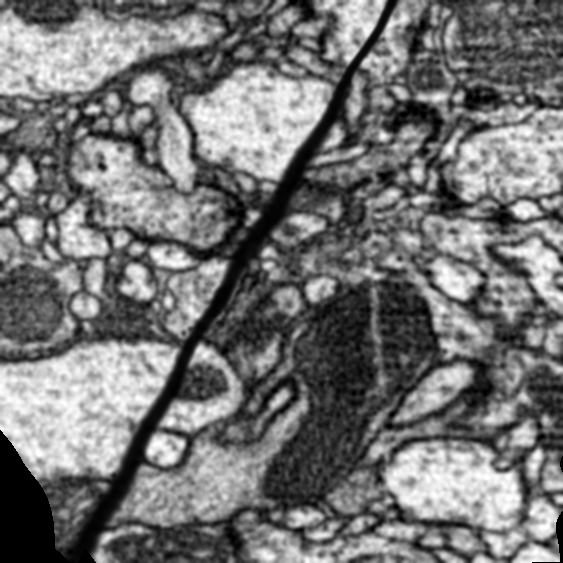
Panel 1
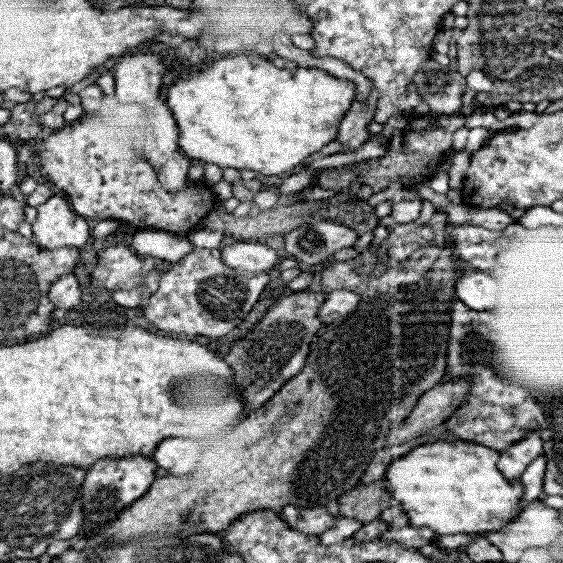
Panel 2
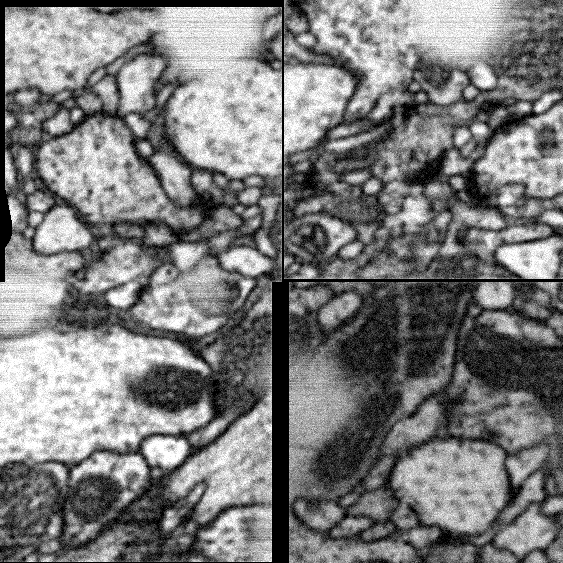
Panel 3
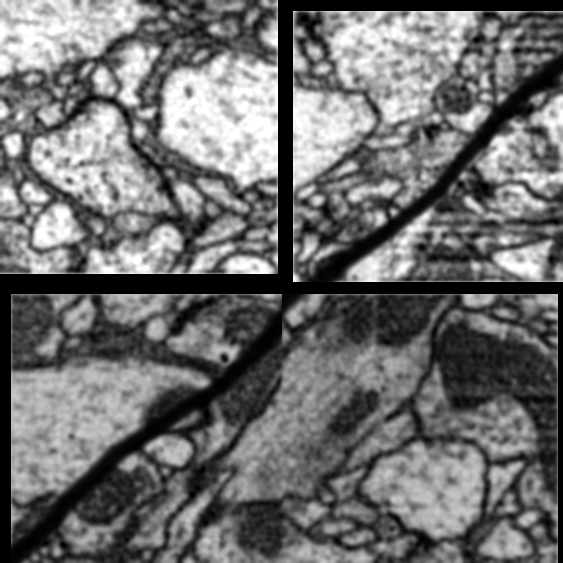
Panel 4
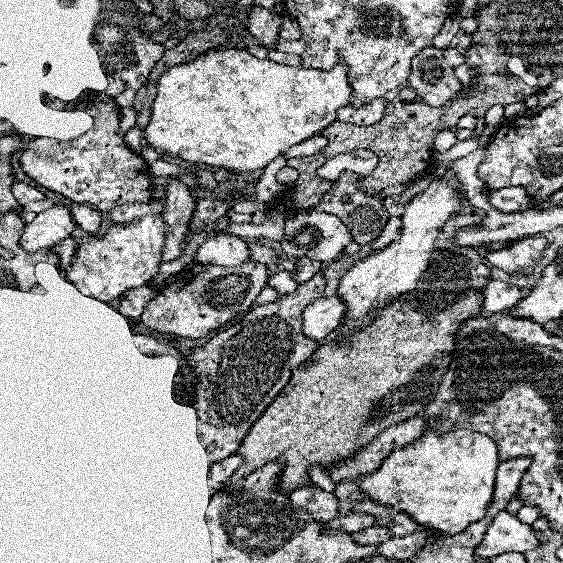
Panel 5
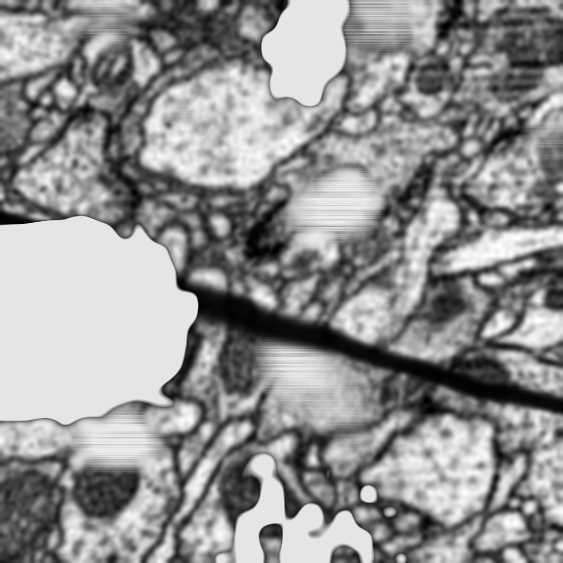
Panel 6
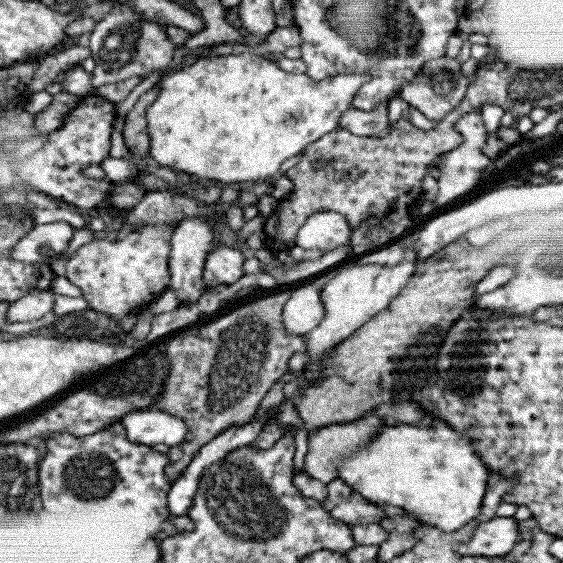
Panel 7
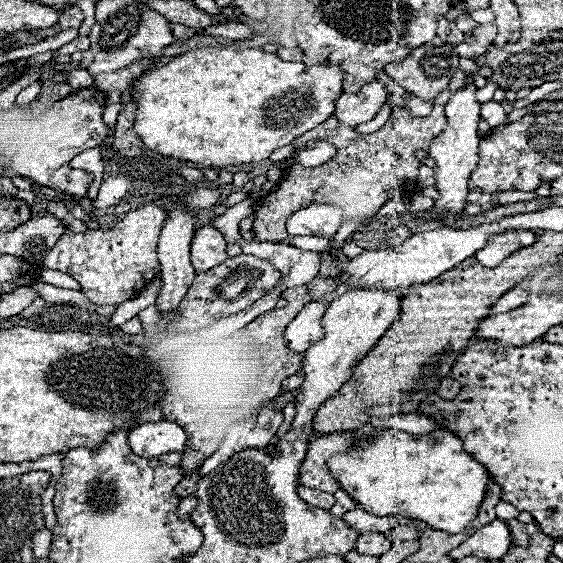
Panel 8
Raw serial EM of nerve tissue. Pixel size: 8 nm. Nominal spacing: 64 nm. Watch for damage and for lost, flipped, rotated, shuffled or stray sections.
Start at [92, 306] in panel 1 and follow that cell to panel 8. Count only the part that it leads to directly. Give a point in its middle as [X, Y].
[12, 305]

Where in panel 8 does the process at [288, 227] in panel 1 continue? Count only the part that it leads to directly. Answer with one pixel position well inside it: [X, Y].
[323, 221]

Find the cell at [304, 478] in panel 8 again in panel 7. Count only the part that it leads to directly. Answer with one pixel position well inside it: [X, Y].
[330, 444]

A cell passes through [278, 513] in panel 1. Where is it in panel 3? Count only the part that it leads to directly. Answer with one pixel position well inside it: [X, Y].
[320, 516]

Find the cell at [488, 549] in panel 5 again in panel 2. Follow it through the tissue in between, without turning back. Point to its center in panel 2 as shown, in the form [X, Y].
[539, 526]

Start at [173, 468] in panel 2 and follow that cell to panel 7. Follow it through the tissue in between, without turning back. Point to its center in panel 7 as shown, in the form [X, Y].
[147, 429]

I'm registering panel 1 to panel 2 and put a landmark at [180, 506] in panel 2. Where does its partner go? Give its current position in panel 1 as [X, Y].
[161, 495]

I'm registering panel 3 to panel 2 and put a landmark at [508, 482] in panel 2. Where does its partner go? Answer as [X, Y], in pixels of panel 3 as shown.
[515, 481]

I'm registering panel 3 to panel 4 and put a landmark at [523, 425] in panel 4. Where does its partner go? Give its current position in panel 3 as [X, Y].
[542, 419]

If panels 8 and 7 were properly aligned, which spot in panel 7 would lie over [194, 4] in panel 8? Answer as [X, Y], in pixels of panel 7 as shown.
[197, 9]

